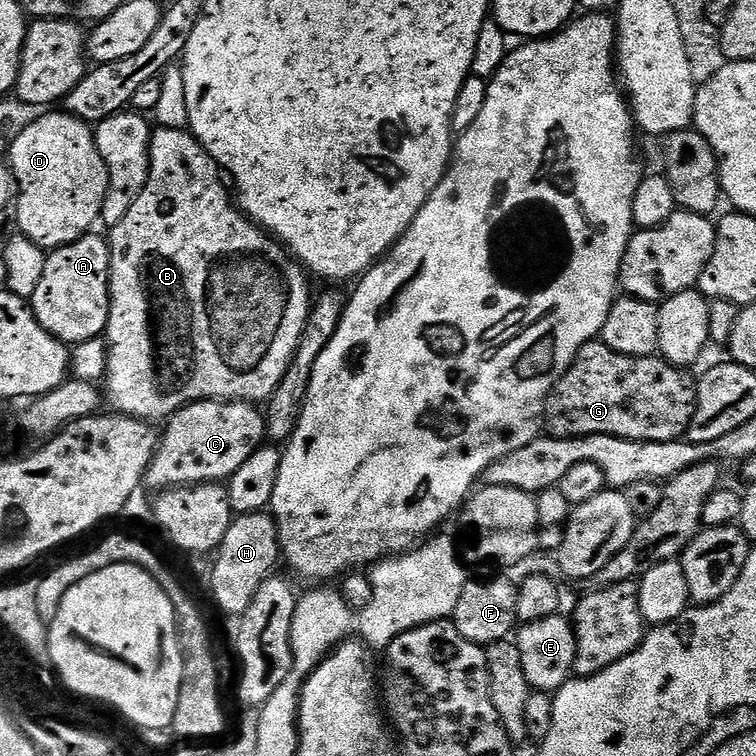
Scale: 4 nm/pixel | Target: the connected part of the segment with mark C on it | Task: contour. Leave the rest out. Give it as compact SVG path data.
M199 400L193 404L188 404L184 408L180 408L174 416L168 417L166 427L168 429L162 432L156 445L156 453L148 467L148 475L146 477L147 487L156 488L155 490L167 490L169 488L187 488L197 484L218 484L231 480L232 475L238 470L238 466L242 466L242 462L246 462L246 458L250 458L250 454L257 452L265 443L265 413L258 410L257 405L252 402L242 400Z

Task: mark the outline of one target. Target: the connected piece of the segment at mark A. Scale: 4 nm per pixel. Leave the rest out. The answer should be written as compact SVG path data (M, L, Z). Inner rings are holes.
M89 234L47 253L45 270L30 299L32 313L49 334L69 346L105 335L110 314L110 250L102 235Z

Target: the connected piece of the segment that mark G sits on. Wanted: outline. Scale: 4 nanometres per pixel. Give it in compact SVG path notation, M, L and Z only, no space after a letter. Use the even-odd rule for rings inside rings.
M594 339L589 344L583 344L578 350L576 359L564 371L562 377L552 390L552 395L548 398L548 407L546 409L546 428L548 428L553 437L561 440L569 440L571 436L617 436L623 440L645 440L646 442L670 442L671 440L679 440L687 433L690 422L694 418L694 410L696 409L696 385L695 379L688 377L689 373L683 368L676 368L673 364L669 364L667 360L659 355L650 356L627 356L626 354L618 354L614 350L610 350L610 346L606 346L599 339Z

